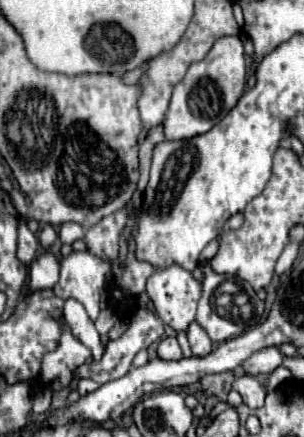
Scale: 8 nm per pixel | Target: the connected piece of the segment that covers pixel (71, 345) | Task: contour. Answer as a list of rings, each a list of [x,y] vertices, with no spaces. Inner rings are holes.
[[[60,318],[60,322],[62,322],[62,332],[58,346],[56,350],[44,354],[40,368],[40,380],[44,382],[44,386],[48,386],[54,392],[70,388],[76,370],[92,356],[90,348],[84,346],[78,338],[74,338],[64,318]]]

